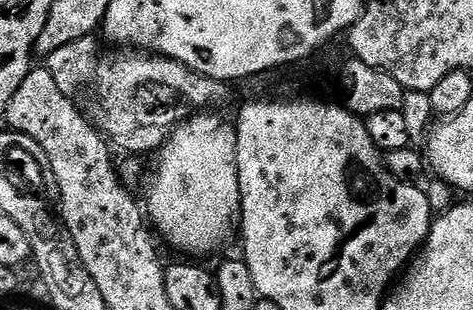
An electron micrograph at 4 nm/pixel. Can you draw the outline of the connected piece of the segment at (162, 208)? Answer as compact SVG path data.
M201 111L196 115L184 121L182 125L178 125L174 129L173 134L169 136L168 141L161 146L159 150L159 157L161 162L157 165L157 170L153 173L153 182L149 185L149 209L147 205L147 217L155 226L157 224L156 232L166 237L171 244L177 249L182 249L185 253L209 253L212 249L217 249L221 245L221 240L224 239L228 233L229 228L235 225L241 212L241 196L239 195L239 171L237 170L237 131L232 124L229 125L221 117L216 117L213 111Z

